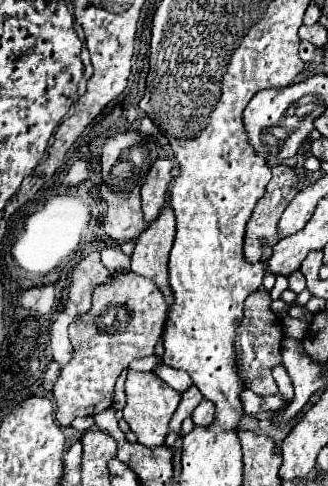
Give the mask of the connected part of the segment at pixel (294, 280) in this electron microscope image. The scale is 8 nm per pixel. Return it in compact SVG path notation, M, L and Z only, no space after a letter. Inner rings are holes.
M294 271L294 273L290 273L288 275L288 289L292 291L292 293L302 293L304 291L304 287L306 287L306 281L304 281L304 275L300 273L300 271Z

